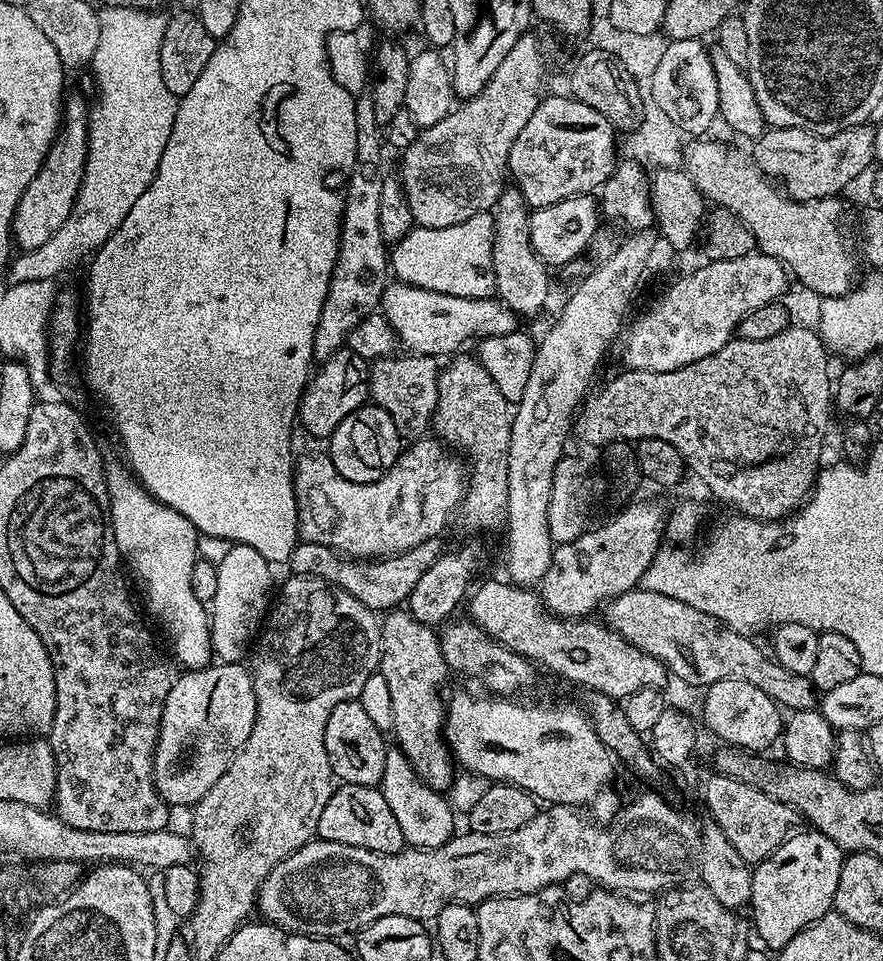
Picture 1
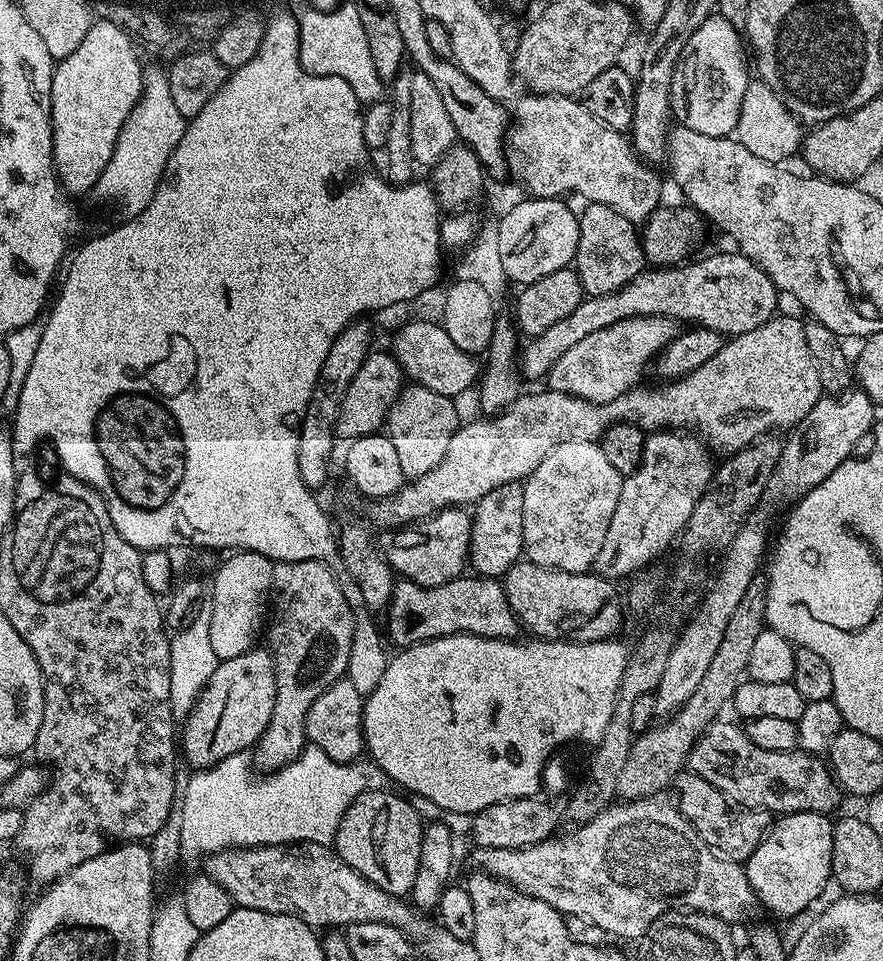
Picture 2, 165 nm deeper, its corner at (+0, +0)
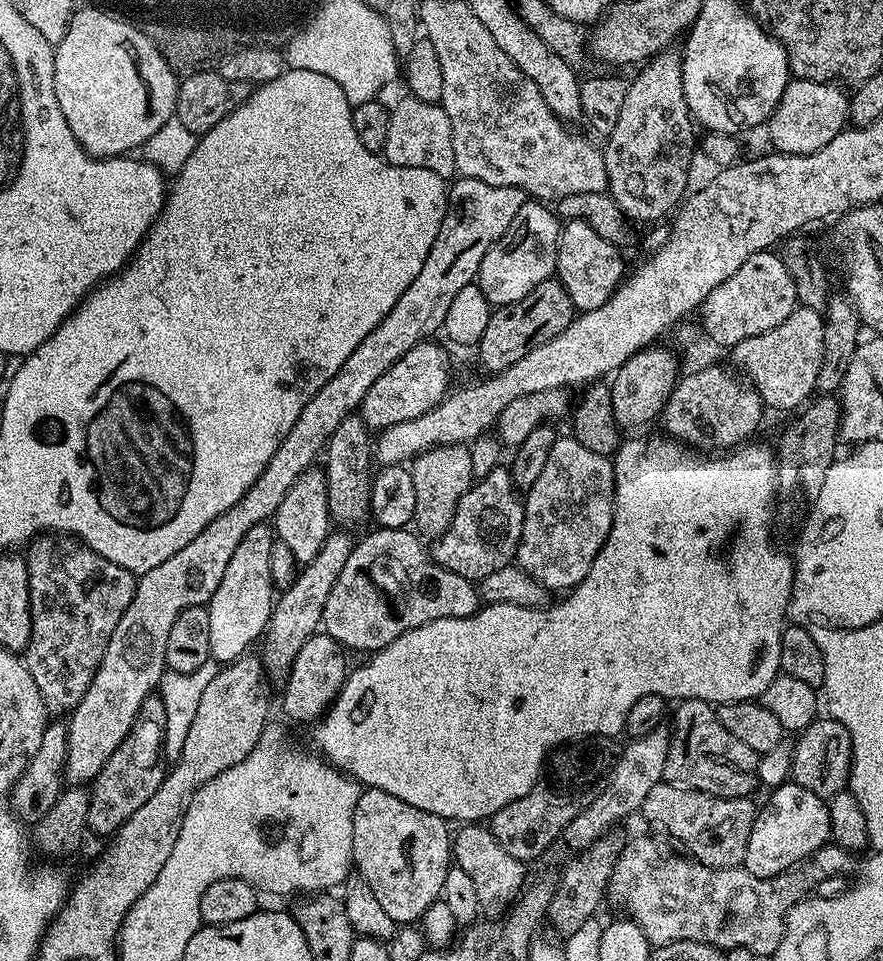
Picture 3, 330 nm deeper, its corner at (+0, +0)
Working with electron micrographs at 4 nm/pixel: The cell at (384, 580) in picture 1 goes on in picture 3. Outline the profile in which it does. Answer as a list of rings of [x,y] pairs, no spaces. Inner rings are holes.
[[[499,466],[477,479],[468,492],[462,494],[448,528],[435,537],[433,544],[436,545],[431,545],[430,555],[454,574],[473,582],[482,581],[486,574],[494,574],[494,570],[507,568],[515,561],[523,521],[524,506],[512,487],[511,471]]]

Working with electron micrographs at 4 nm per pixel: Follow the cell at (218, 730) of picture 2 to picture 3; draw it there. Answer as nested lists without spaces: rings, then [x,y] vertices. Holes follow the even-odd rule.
[[[344,530],[329,531],[326,542],[322,542],[322,550],[299,569],[292,583],[281,591],[284,592],[281,596],[279,593],[262,637],[262,665],[269,681],[287,681],[298,650],[302,650],[308,637],[317,635],[324,618],[326,598],[330,598],[330,590],[334,590],[334,582],[338,582],[338,574],[342,574],[342,566],[346,566],[346,558],[350,558],[354,547],[354,540],[348,536],[351,535]]]

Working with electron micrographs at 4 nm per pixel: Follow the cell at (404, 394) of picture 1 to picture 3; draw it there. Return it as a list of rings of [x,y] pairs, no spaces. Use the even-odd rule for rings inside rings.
[[[441,444],[437,448],[431,448],[411,461],[410,471],[413,476],[415,493],[415,505],[410,509],[411,519],[414,524],[416,522],[415,527],[425,537],[426,535],[429,538],[440,536],[452,521],[454,510],[462,494],[466,494],[474,483],[469,445]]]

